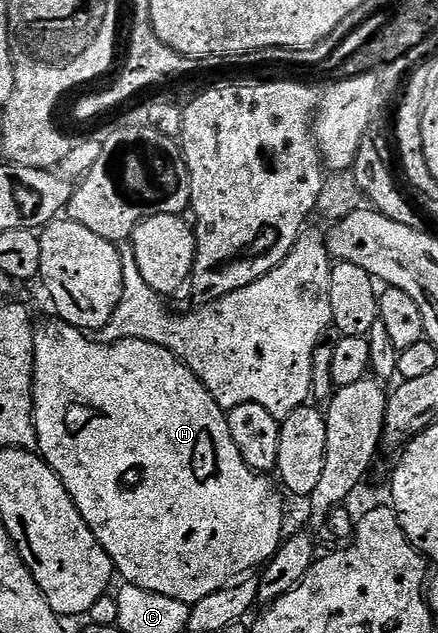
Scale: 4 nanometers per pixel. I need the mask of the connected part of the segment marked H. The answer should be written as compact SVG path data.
M61 319L53 320L47 325L39 324L34 330L32 392L34 430L38 440L36 449L42 460L48 463L48 467L52 467L52 471L56 471L64 483L84 523L88 523L92 535L96 535L100 547L108 551L117 576L123 577L121 580L127 585L135 585L156 595L168 595L168 599L176 599L193 607L200 599L212 595L212 591L220 591L231 581L253 574L259 567L265 566L284 540L282 524L286 521L286 513L282 510L283 494L273 480L269 481L269 476L255 473L248 467L248 463L244 463L244 455L240 455L240 447L236 447L236 439L232 439L232 431L228 427L227 410L222 409L216 399L212 399L208 387L204 387L204 383L200 383L194 372L172 351L156 343L148 343L144 339L124 339L109 343L101 339L89 341L86 338L89 336L75 325L69 325Z

